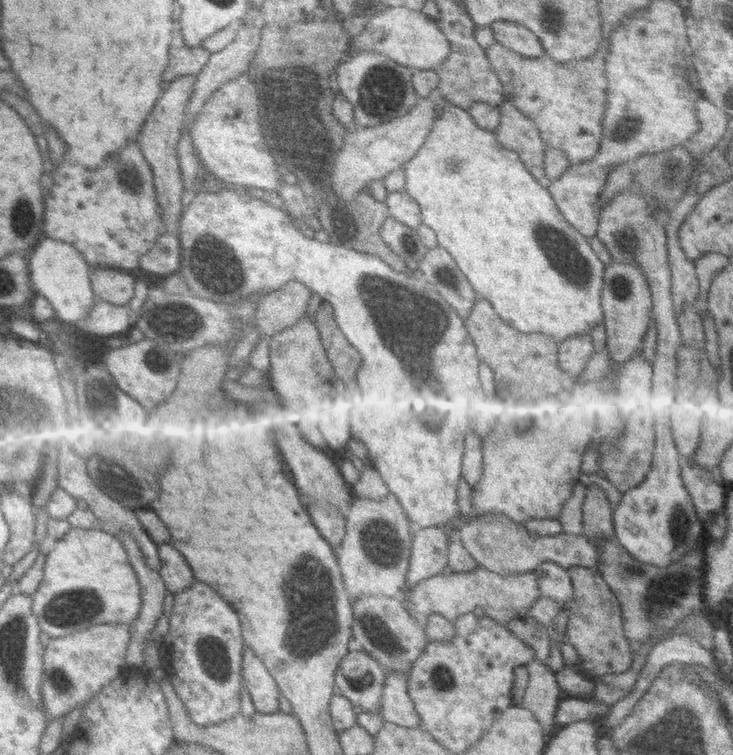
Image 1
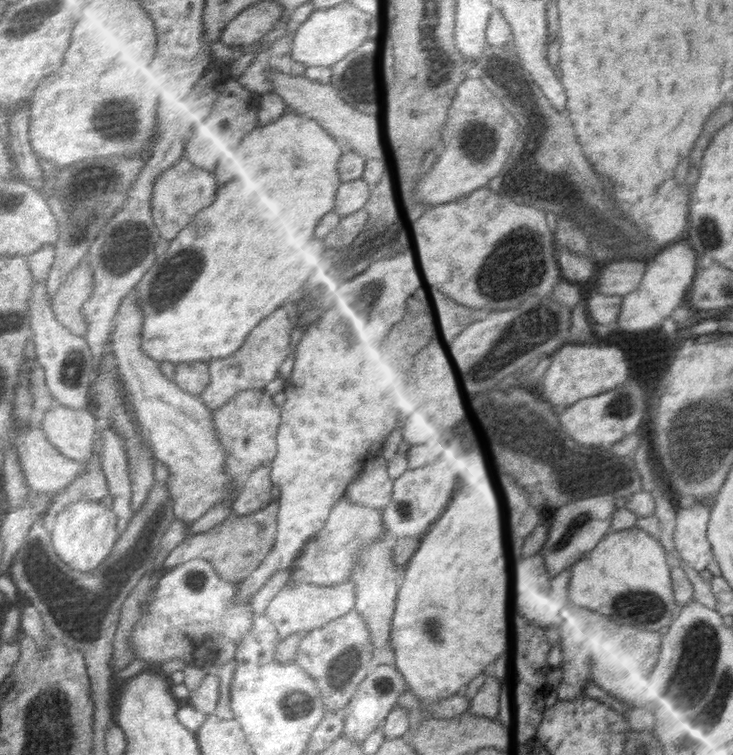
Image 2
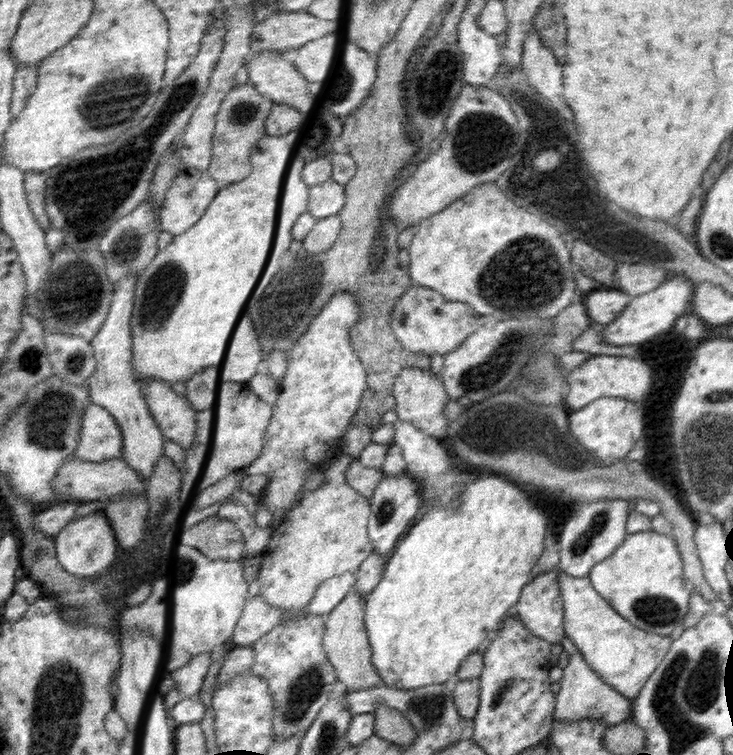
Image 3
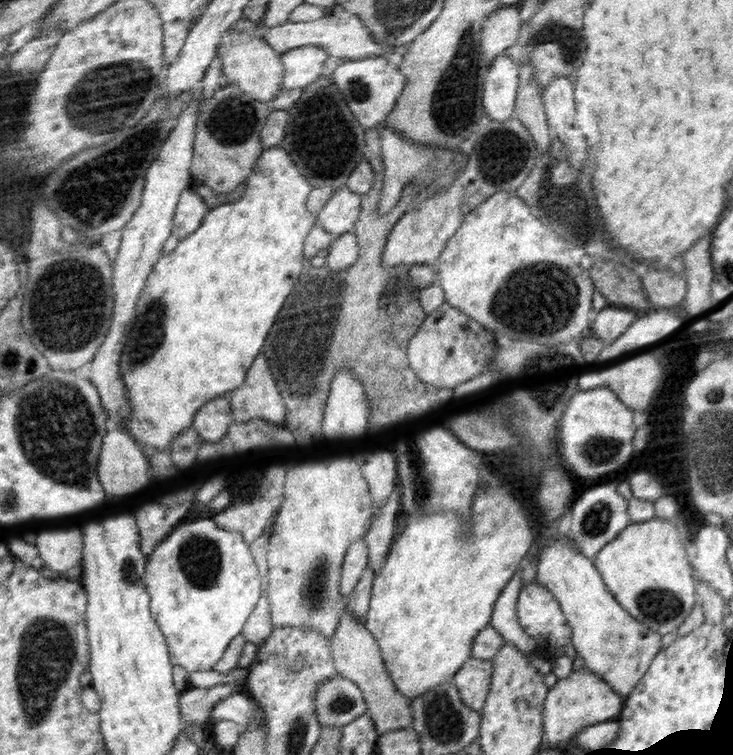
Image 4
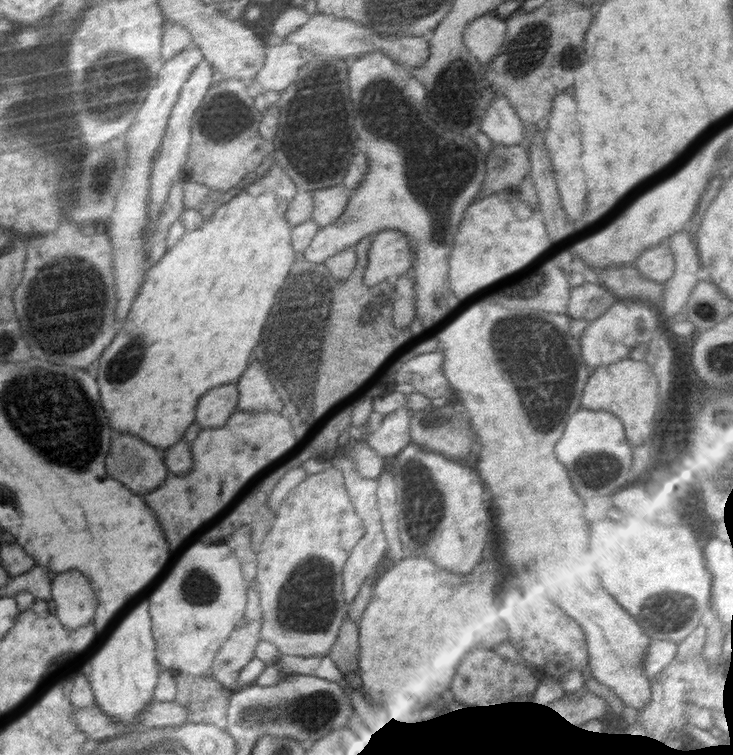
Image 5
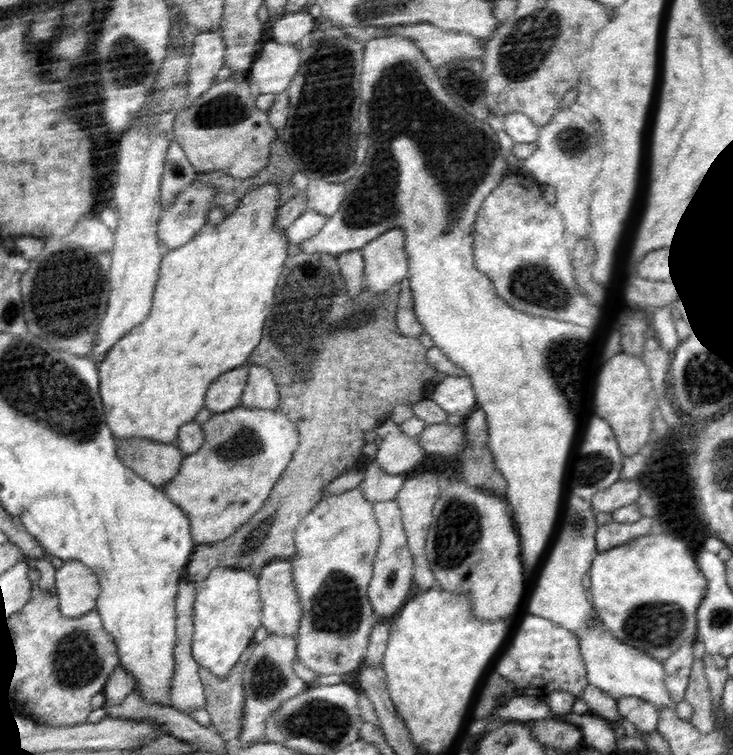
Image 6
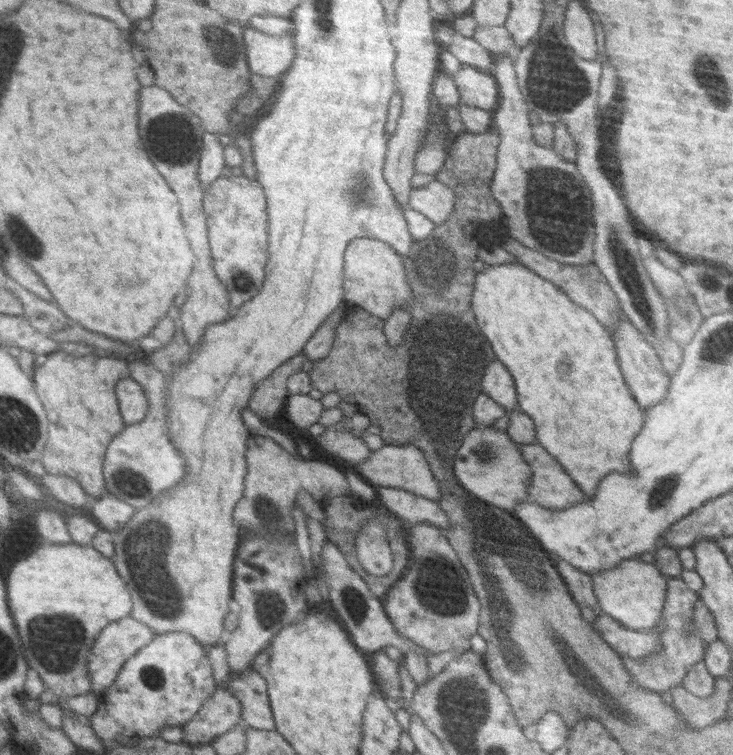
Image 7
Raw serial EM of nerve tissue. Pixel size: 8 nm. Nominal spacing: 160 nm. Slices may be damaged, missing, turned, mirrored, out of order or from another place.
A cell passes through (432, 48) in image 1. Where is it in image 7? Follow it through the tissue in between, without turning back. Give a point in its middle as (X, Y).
(477, 90)

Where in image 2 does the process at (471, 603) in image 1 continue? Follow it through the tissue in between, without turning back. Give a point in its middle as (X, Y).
(298, 609)

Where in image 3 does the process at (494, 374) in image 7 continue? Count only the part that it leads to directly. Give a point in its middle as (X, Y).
(204, 391)

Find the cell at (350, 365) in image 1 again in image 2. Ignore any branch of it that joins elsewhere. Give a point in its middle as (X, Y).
(410, 338)

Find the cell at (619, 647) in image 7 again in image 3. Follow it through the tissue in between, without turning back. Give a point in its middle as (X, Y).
(51, 673)

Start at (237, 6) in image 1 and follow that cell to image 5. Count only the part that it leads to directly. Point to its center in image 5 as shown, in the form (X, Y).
(562, 140)

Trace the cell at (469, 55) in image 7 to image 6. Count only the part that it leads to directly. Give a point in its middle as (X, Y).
(292, 27)

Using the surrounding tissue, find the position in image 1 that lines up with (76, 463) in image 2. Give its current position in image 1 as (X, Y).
(657, 459)

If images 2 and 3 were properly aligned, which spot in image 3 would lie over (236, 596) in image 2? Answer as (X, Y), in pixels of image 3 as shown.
(208, 588)

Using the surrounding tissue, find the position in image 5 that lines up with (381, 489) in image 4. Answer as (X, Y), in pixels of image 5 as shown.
(375, 509)

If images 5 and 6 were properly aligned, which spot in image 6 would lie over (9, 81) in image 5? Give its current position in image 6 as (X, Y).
(14, 74)

